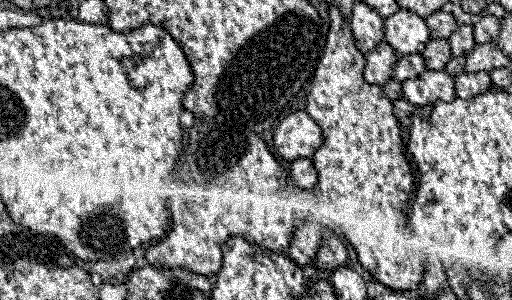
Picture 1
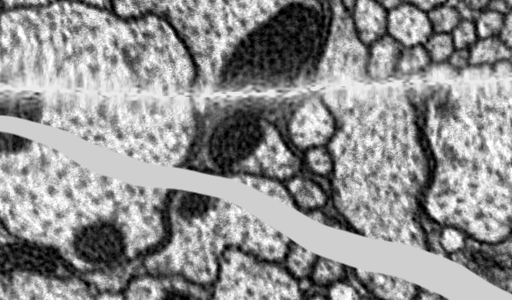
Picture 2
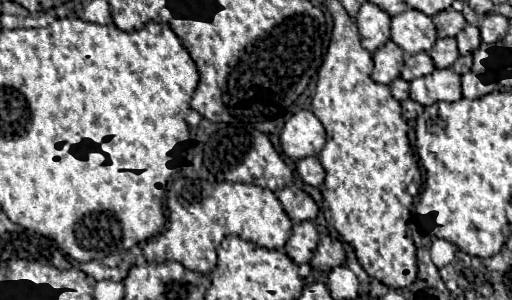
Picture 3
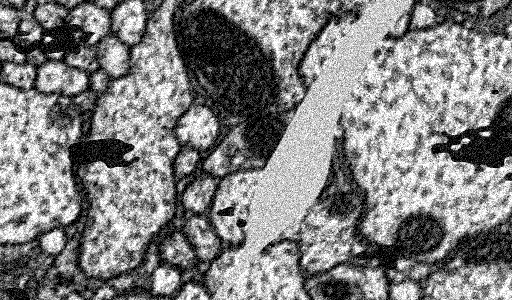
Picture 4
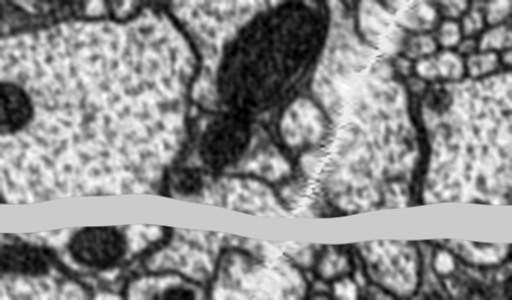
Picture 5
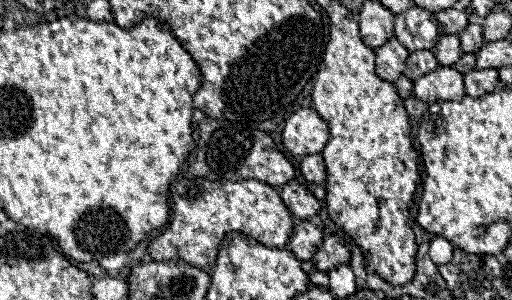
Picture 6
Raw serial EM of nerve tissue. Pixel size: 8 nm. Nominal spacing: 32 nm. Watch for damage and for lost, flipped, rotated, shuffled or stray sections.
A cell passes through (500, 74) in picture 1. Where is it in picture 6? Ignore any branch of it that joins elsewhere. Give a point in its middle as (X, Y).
(510, 76)

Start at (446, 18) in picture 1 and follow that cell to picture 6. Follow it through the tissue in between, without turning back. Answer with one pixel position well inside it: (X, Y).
(450, 21)

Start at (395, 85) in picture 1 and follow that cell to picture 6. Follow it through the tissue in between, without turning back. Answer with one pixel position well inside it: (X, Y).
(405, 89)

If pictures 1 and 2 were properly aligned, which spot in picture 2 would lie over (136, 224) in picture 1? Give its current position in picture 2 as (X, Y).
(133, 235)

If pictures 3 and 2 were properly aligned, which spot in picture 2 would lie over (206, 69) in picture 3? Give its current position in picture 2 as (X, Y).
(203, 62)

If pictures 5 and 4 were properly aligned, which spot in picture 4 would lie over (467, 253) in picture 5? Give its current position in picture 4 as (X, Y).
(30, 232)

